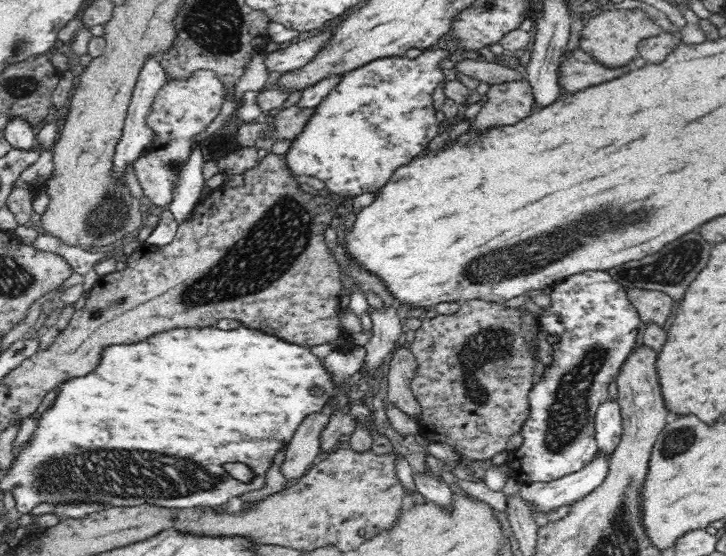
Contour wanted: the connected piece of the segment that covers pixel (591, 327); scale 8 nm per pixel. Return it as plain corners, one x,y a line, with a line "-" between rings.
586,271
580,274
573,274
572,276
566,277
562,282
554,283
545,289
550,296
550,306
544,308
535,308
536,313
539,313
539,319
537,320
537,325
540,330
544,330
547,334
552,336
558,336
560,341
553,344
553,355
552,363
549,366
545,366
542,377
538,382
534,382
530,392
528,393
528,402
530,407
528,418
524,421
523,427
519,430
520,436
523,438
523,442
517,450
514,450
515,458
512,456
507,456
507,465
510,468
510,473
512,477
521,484
530,484
532,482
552,482
562,478
567,474
572,474
572,472
579,471
584,468
595,456
598,450
598,443
595,439
595,416
597,408
600,406
601,402
610,400
608,395
608,385
610,382
615,380
618,376
620,367
626,362
630,352
634,350
636,346
636,336
638,336
638,330
641,323
641,318
639,317
639,312
637,308
630,302
627,297
627,292
625,288
616,282
611,274
606,271

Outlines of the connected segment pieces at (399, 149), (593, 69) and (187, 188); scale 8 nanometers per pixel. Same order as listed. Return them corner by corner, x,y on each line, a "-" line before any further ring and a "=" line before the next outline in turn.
435,47
423,50
414,59
405,55
379,58
341,75
340,82
317,104
303,130
293,139
285,154
287,167
298,177
316,176
332,193
342,197
378,192
396,168
408,165
438,135
440,126
436,121
432,92
446,80
442,68
449,65
448,56
450,51
446,47
=
580,48
566,52
566,55
560,62
558,73
560,86
570,94
614,80
630,72
627,65
619,67
602,65
=
194,146
188,161
186,165
176,168
180,174
176,180
177,188
173,191
173,198
169,204
169,211
179,225
190,220
205,188
205,180
202,177
202,166
205,161
200,148

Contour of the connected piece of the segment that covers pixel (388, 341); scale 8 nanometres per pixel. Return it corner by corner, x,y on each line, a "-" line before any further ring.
385,305
371,313
373,324
372,336
365,344
366,356
362,375
374,378
374,372
384,365
384,358
391,356
391,352
398,346
404,345
402,332
403,319
398,317
398,311

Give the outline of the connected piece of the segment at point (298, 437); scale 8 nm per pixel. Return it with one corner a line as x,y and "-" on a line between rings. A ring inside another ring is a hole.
320,411
316,414
309,414
304,418
304,422
298,425
296,434
287,444
285,458
280,467
288,481
299,480
314,458
319,455
320,434
329,420
329,413

